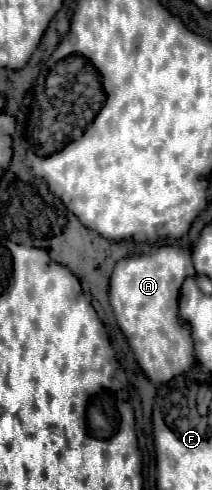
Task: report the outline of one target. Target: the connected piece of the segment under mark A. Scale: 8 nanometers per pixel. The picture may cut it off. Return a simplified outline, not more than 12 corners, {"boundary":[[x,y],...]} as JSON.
{"boundary":[[185,249],[121,259],[109,303],[139,369],[169,383],[195,357],[177,297]]}

